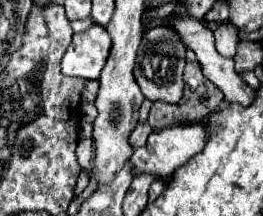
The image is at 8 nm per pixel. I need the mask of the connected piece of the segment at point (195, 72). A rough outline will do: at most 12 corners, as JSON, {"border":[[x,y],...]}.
{"border":[[187,49],[185,95],[175,109],[153,103],[149,125],[161,131],[199,123],[217,111],[221,89],[205,79]]}

